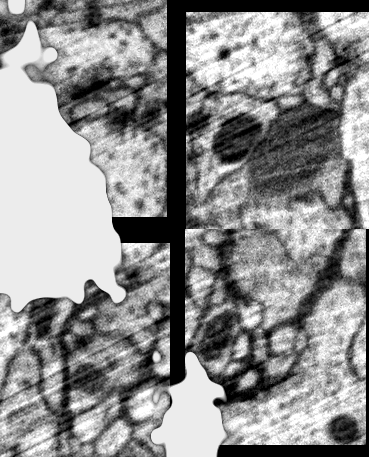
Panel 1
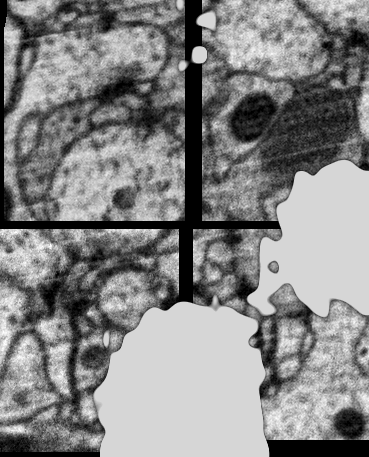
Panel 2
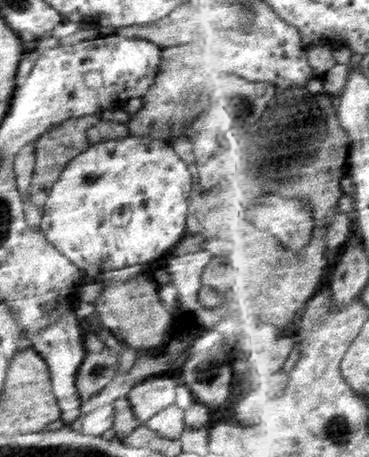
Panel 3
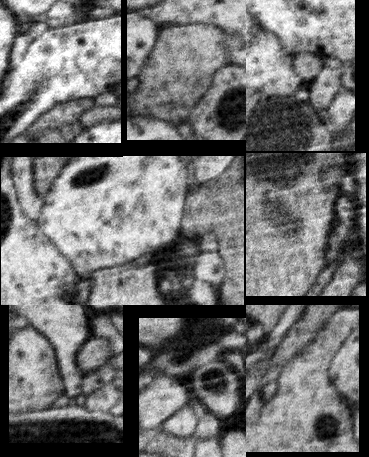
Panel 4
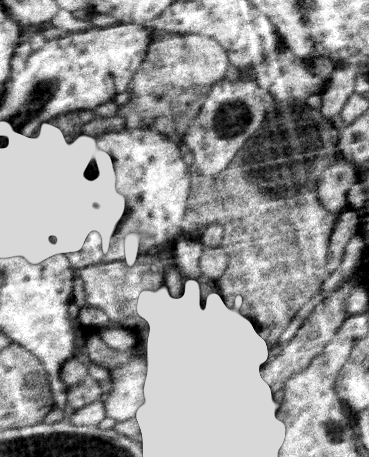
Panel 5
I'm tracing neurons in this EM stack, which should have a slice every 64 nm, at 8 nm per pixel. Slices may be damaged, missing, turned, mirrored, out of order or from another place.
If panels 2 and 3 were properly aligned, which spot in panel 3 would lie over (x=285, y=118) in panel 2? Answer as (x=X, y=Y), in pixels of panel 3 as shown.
(x=266, y=119)

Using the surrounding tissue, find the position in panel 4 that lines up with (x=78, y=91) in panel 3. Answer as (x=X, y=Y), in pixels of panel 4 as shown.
(x=74, y=74)

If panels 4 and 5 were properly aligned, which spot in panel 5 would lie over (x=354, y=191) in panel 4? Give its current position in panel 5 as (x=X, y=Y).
(x=357, y=200)

